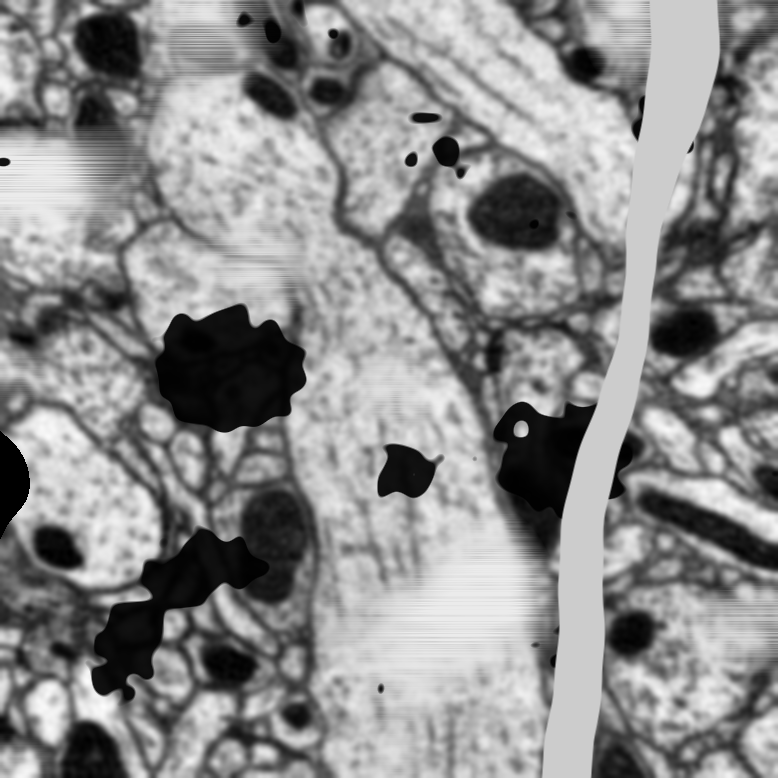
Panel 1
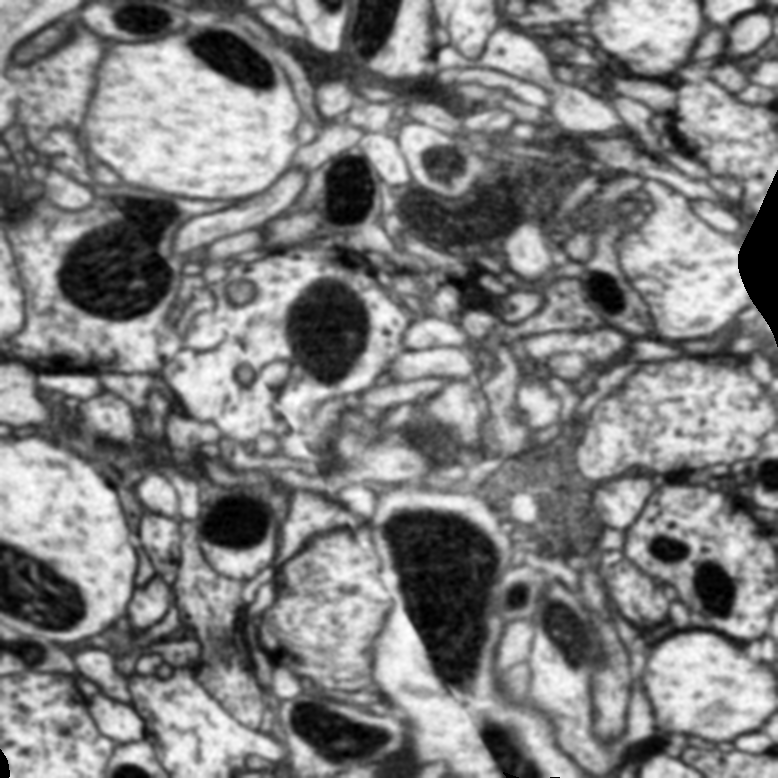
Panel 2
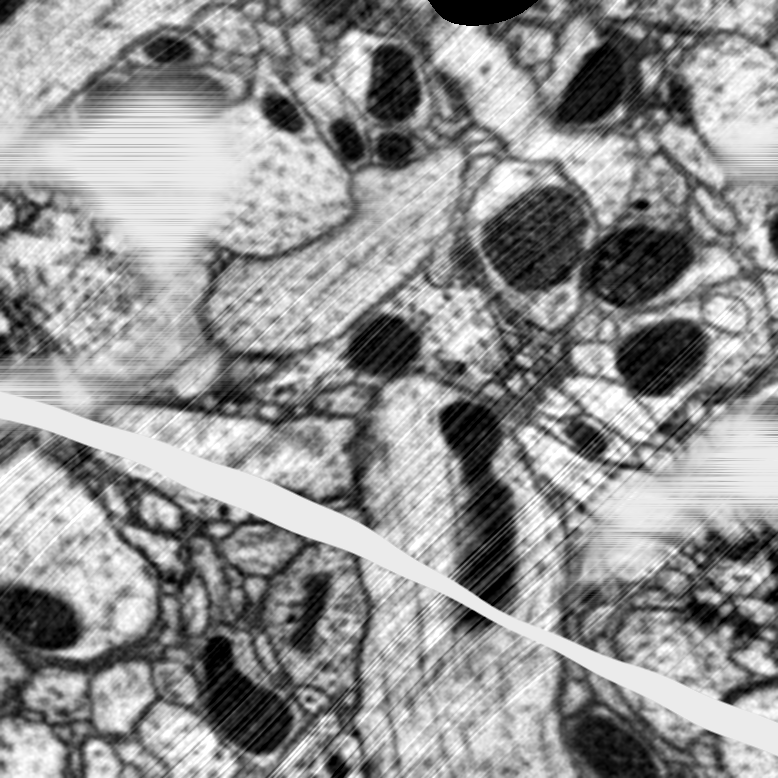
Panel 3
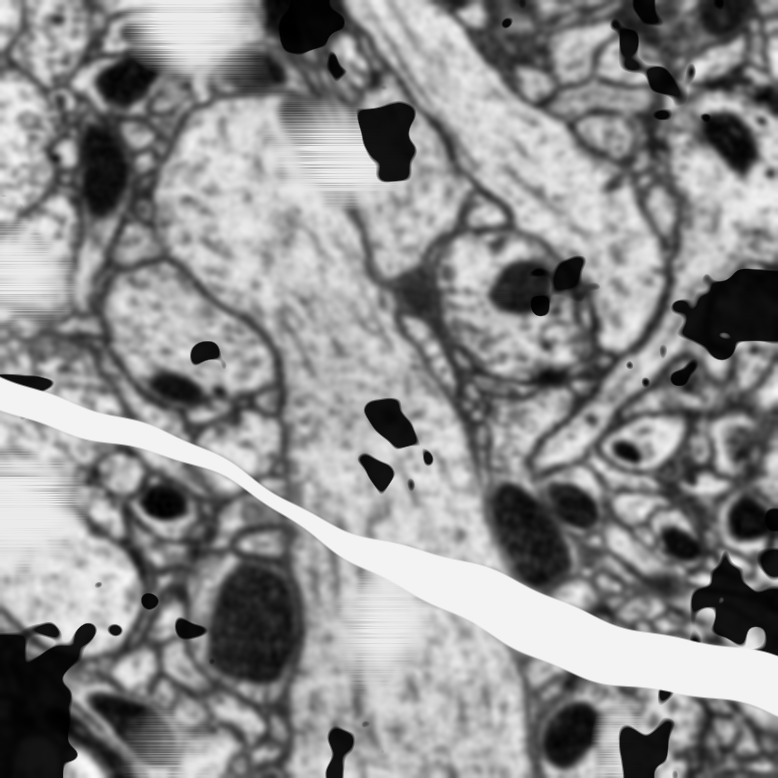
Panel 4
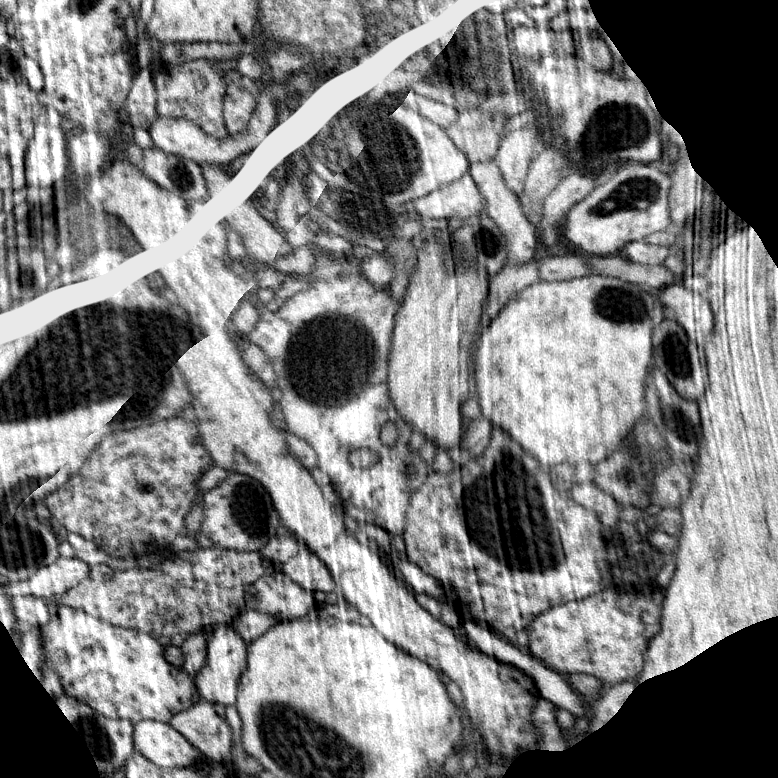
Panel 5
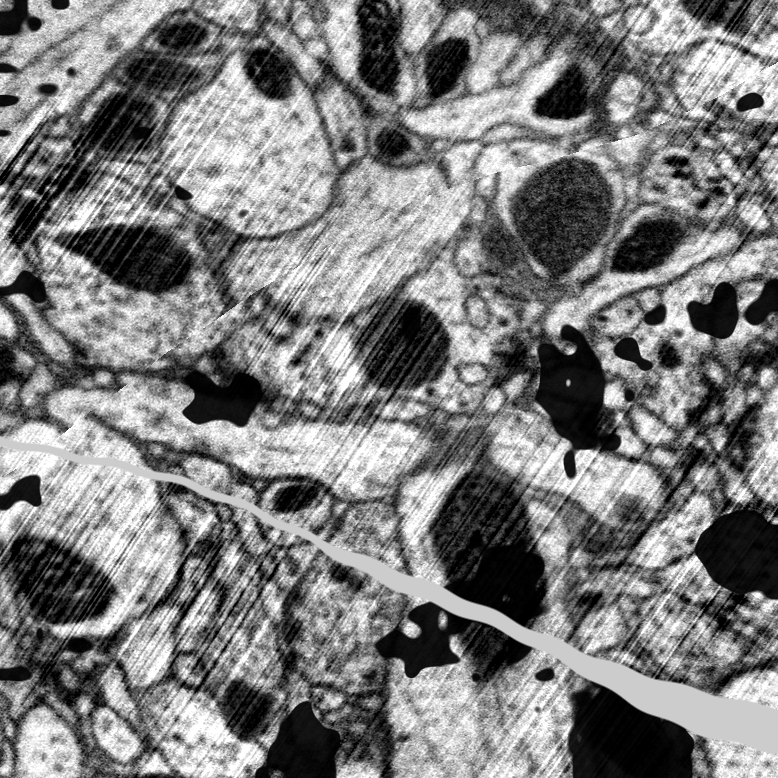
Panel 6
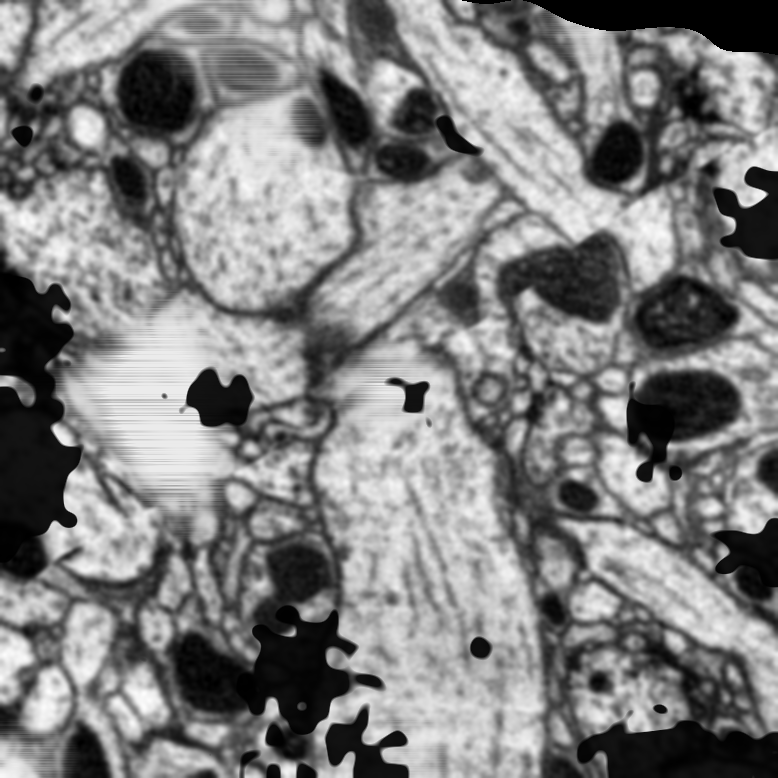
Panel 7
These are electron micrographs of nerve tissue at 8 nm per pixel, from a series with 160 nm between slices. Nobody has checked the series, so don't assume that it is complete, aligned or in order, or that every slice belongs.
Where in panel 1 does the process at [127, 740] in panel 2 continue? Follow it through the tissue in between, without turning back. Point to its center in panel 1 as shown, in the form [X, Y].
[47, 703]

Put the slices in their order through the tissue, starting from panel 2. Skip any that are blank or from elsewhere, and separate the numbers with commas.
2, 5, 6, 3, 7, 1, 4

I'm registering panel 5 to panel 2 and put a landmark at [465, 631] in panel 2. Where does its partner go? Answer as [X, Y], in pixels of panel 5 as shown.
[40, 373]

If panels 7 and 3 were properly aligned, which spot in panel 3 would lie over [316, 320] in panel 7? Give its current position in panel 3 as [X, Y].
[346, 267]

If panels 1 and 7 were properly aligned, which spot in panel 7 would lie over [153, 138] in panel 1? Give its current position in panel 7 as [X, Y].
[178, 186]

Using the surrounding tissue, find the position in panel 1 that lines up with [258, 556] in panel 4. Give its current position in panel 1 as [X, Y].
[259, 485]

